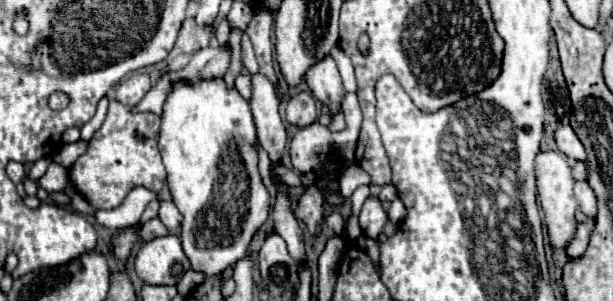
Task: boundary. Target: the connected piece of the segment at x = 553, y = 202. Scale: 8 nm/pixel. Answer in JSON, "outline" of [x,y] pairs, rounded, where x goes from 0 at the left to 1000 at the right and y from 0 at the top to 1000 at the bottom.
{"outline":[[[878,505],[874,518],[874,618],[878,618],[878,651],[881,651],[881,678],[884,678],[884,704],[887,704],[887,731],[894,751],[894,777],[897,777],[897,804],[900,817],[914,817],[920,824],[936,764],[940,764],[940,731],[936,731],[936,704],[943,691],[936,651],[933,651],[933,618],[936,598],[930,585],[930,551],[923,538],[923,518],[917,505]]]}

